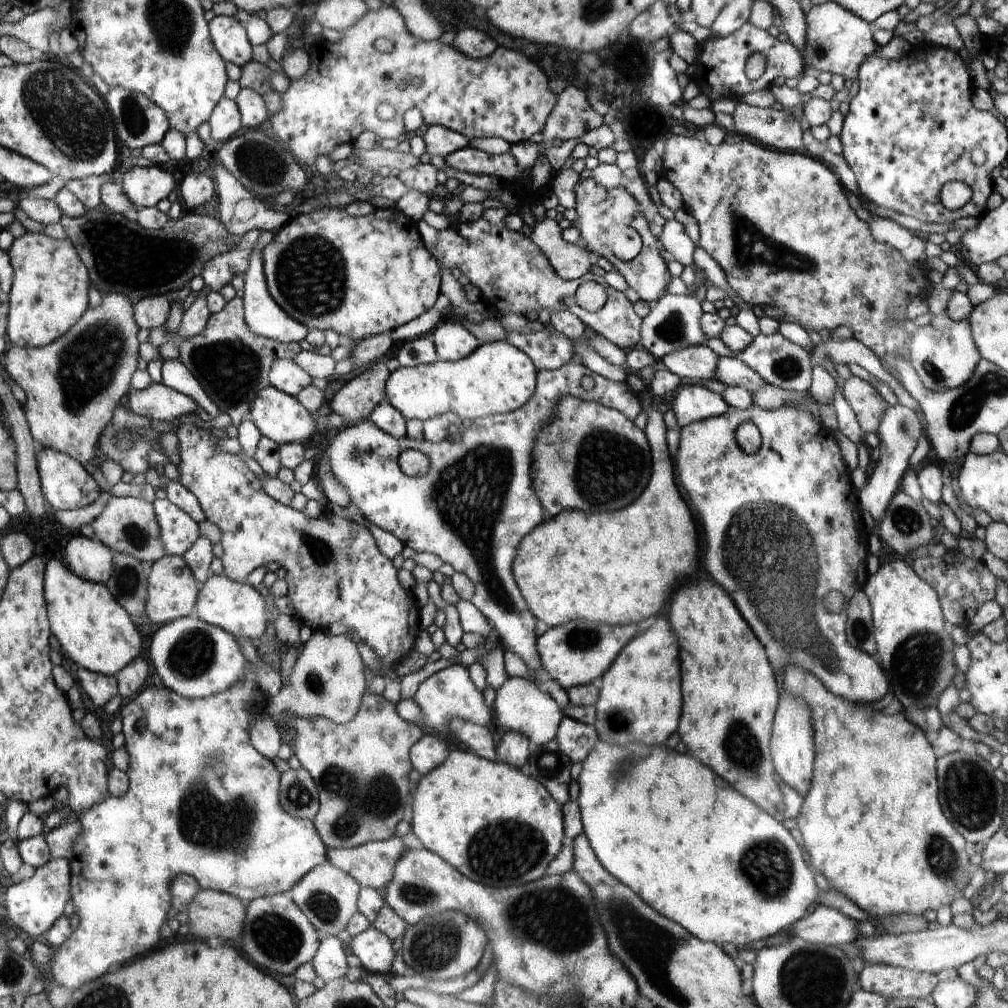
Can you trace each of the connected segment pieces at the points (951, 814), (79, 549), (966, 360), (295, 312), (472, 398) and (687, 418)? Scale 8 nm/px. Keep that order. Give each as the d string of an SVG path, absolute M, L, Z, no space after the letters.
M975 751L971 754L958 752L939 755L937 782L943 814L967 842L984 844L1004 825L1007 809L1003 783L996 778L989 762Z
M76 533L65 548L64 565L83 580L105 584L112 575L115 551L97 537L92 539Z
M940 286L931 287L927 302L932 320L927 326L922 326L915 333L910 334L910 364L916 370L921 384L931 392L944 393L963 386L974 375L977 363L981 360L969 318L957 322L946 314L948 301L954 291Z
M324 208L324 210L314 210L314 212L310 213L308 215L292 216L290 223L274 234L274 239L261 253L263 272L269 294L278 306L282 308L282 311L286 312L293 320L304 324L309 330L332 330L340 335L345 342L358 342L381 333L388 334L390 331L394 331L396 328L419 318L434 307L441 293L440 264L426 250L418 233L417 224L410 218L406 218L402 212L392 208L377 209L373 214L359 218L350 216L344 209L340 210L340 208Z
M507 341L482 343L467 358L458 361L439 359L428 365L400 367L389 375L386 382L386 401L406 419L418 419L424 422L452 412L462 420L468 419L474 422L489 415L513 412L524 407L534 395L537 386L537 372L530 358Z
M685 385L672 404L672 411L680 428L695 421L721 416L728 410L729 405L720 394L697 385Z

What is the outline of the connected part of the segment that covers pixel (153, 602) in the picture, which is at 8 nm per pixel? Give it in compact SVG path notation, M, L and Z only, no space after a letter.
M165 555L158 559L147 576L147 602L145 612L152 624L166 625L174 620L196 616L197 595L200 588L188 569L183 556Z

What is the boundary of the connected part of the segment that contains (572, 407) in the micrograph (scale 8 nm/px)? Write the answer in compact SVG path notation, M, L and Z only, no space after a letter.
M564 395L555 404L555 417L535 434L531 453L532 489L550 516L560 514L562 510L612 512L624 508L642 494L652 472L651 449L646 434L618 410L596 402L580 401L571 395Z

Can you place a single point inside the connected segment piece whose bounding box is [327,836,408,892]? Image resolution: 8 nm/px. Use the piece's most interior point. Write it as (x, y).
(371, 865)

